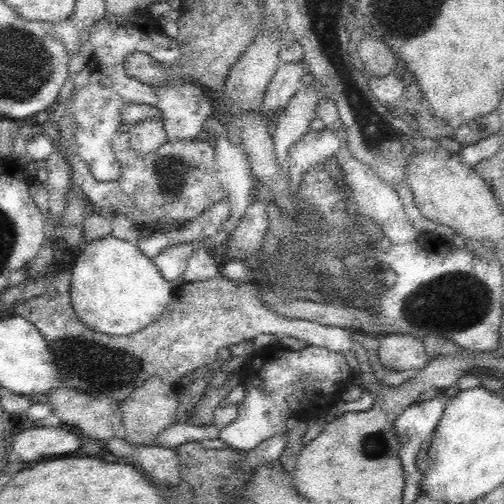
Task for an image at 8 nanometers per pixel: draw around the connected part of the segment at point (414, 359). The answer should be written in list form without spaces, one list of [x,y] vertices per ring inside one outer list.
[[[388,333],[379,337],[376,356],[378,362],[386,369],[398,372],[410,368],[424,368],[431,359],[420,337],[398,333]]]

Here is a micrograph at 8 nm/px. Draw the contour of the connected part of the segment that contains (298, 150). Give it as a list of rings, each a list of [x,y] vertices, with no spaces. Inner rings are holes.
[[[326,128],[309,130],[300,140],[288,148],[288,175],[291,196],[298,193],[304,173],[315,164],[335,160],[338,148],[347,140],[346,130],[332,131]]]

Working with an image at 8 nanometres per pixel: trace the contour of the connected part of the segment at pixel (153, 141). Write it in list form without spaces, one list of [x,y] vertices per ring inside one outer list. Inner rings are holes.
[[[144,118],[127,126],[130,146],[138,154],[148,154],[167,141],[167,134],[160,118]]]

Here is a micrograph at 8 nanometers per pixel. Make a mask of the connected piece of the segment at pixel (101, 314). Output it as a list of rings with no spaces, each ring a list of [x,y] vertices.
[[[111,235],[85,244],[69,270],[72,307],[78,319],[88,328],[112,336],[134,334],[156,321],[169,306],[175,289],[136,244]]]

